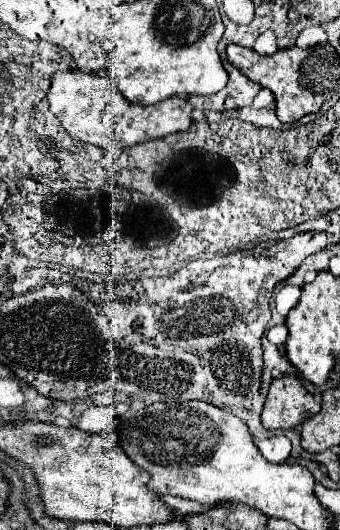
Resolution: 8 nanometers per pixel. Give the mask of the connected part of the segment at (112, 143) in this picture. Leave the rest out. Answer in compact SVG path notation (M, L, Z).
M79 70L55 72L51 78L51 88L47 90L47 100L51 112L59 118L73 140L87 142L109 152L189 130L193 110L189 102L179 96L171 96L163 102L157 102L155 106L131 104L119 94L119 88L109 74L97 76L83 74Z

